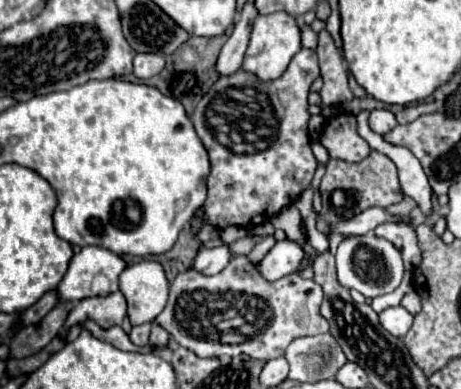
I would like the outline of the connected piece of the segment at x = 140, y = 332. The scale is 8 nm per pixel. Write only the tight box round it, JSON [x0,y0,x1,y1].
[129,323,151,345]

